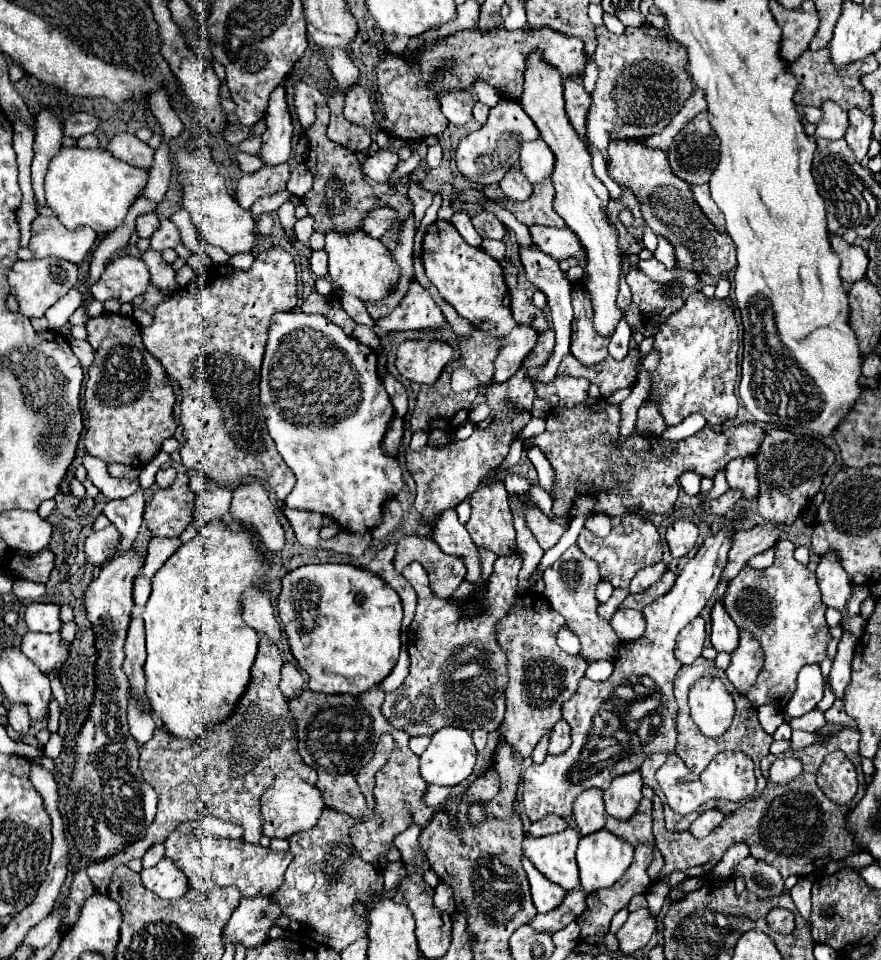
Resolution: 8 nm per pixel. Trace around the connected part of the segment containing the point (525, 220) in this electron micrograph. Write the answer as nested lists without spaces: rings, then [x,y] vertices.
[[[543,180],[539,184],[533,184],[533,194],[525,202],[513,202],[505,196],[491,196],[489,200],[507,208],[509,212],[513,212],[521,224],[567,228],[563,218],[559,214],[555,214],[553,206],[551,206],[553,198],[555,198],[555,188],[553,188],[551,180]]]

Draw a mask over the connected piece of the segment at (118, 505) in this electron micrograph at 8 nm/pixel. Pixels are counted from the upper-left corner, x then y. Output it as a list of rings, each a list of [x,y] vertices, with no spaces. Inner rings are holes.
[[[143,490],[135,492],[129,498],[109,500],[105,504],[103,514],[115,524],[115,528],[121,534],[121,542],[119,542],[119,548],[113,554],[113,558],[117,558],[117,556],[121,556],[133,548],[135,538],[137,538],[141,524],[143,524],[143,506],[145,506]]]

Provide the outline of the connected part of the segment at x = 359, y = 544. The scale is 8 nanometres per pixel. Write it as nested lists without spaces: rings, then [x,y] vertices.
[[[341,530],[335,538],[323,540],[321,548],[335,550],[335,552],[349,554],[349,556],[361,556],[369,548],[369,544],[371,544],[371,534],[369,532],[365,532],[365,534],[351,534],[351,532]]]

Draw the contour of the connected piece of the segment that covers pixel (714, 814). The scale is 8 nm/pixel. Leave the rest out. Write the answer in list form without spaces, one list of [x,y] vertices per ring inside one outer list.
[[[707,810],[703,812],[691,826],[689,826],[689,832],[695,836],[695,838],[703,838],[705,834],[709,834],[725,816],[719,812],[719,810]]]

